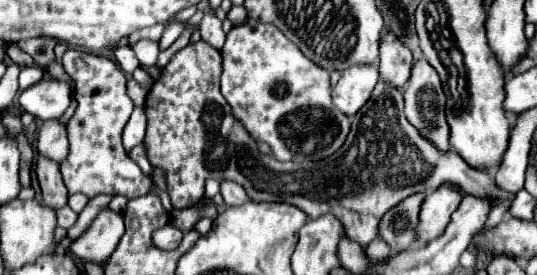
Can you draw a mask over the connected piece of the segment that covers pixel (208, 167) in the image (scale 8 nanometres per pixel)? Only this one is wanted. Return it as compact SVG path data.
M205 41L189 43L181 51L173 55L173 59L163 67L163 75L153 83L153 87L147 93L145 101L145 113L147 113L147 133L145 133L145 145L147 145L147 157L151 165L163 167L167 171L167 193L171 197L171 203L175 209L185 209L205 195L205 181L217 179L217 181L235 181L245 187L249 197L257 203L289 203L299 207L309 219L317 219L325 213L335 215L343 225L347 235L361 243L363 247L377 237L377 225L381 217L395 205L399 205L403 199L415 193L431 193L441 185L453 185L461 187L467 195L475 195L481 199L491 201L493 205L499 205L507 199L515 199L515 195L503 191L495 177L487 171L475 171L473 167L467 167L463 159L459 159L459 153L453 149L441 151L437 149L431 139L423 137L411 123L407 121L403 113L403 91L379 81L371 93L371 99L357 111L355 119L351 121L351 131L347 135L347 141L343 147L333 153L331 157L315 163L295 163L295 161L277 161L271 155L263 155L255 143L255 139L249 135L249 131L239 123L239 119L233 115L229 103L223 99L219 91L219 75L221 75L221 53L207 45Z

